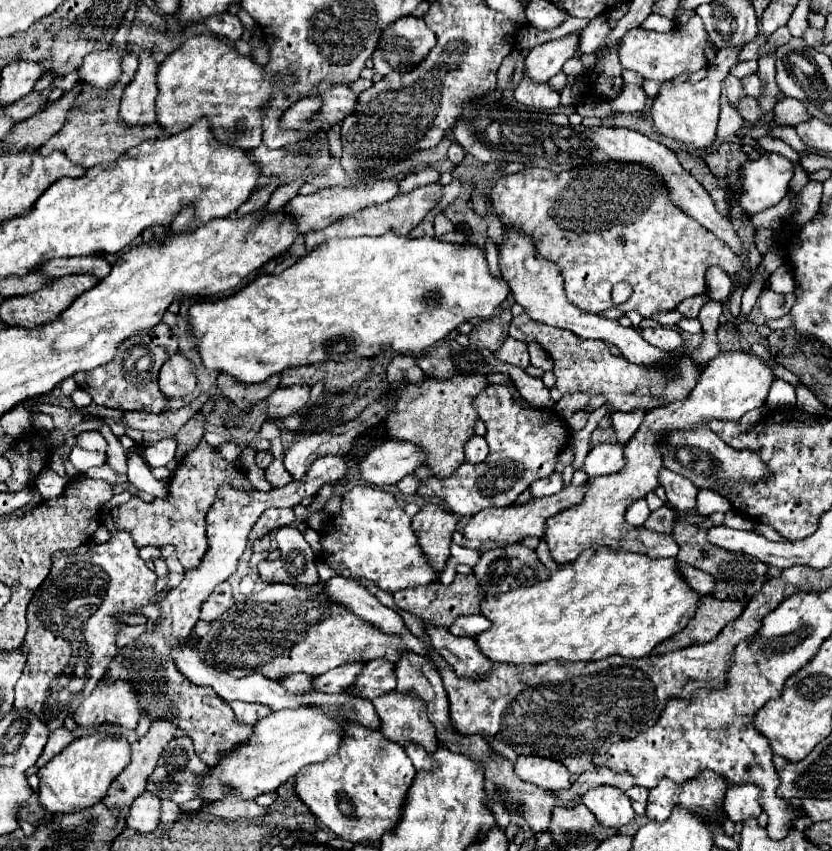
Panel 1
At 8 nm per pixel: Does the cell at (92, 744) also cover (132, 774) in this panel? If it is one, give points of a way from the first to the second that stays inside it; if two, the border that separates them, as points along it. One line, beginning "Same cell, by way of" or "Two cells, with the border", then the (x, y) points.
Two cells, with the border (102, 802), (107, 796), (111, 783), (128, 765), (131, 758), (131, 744)

